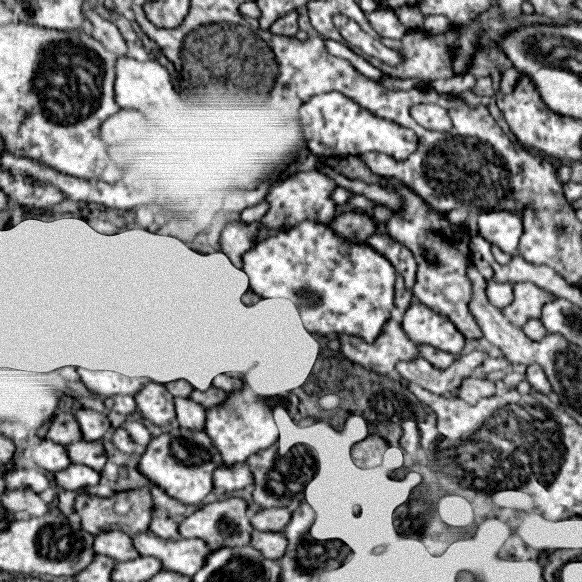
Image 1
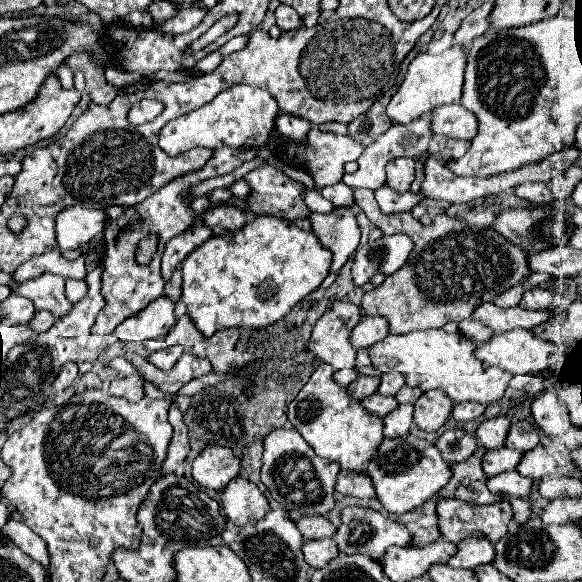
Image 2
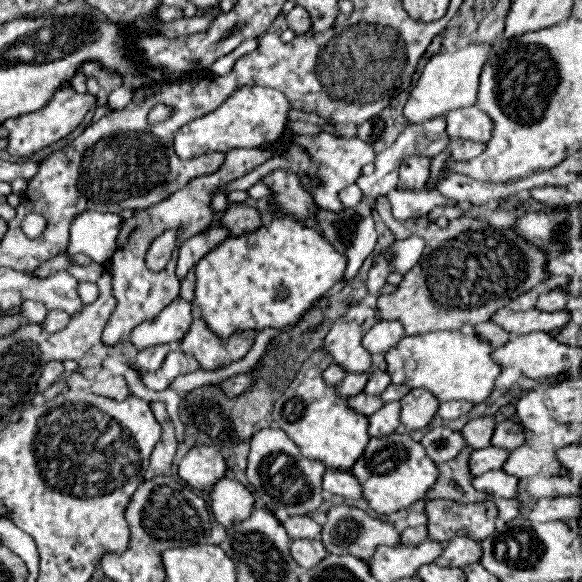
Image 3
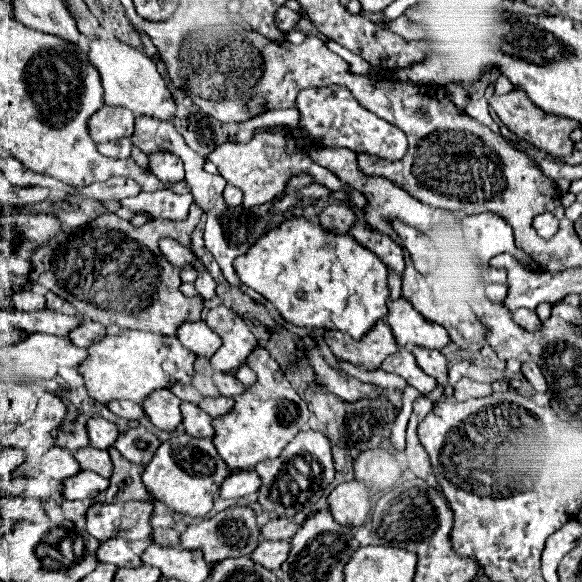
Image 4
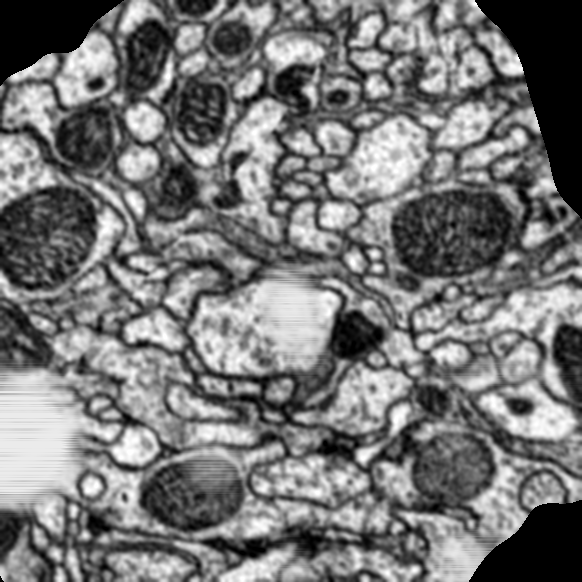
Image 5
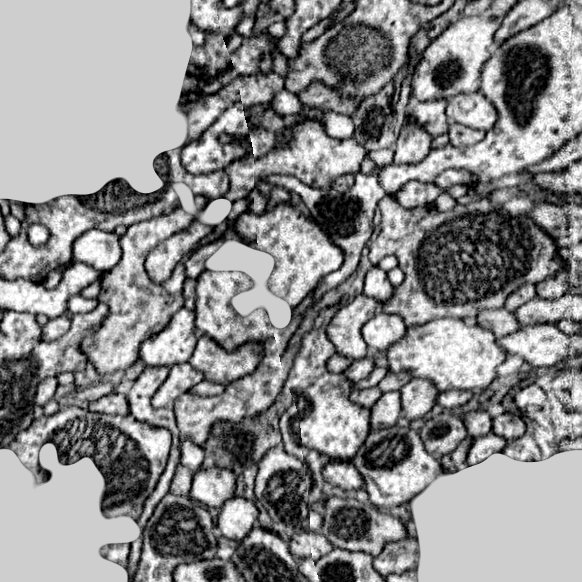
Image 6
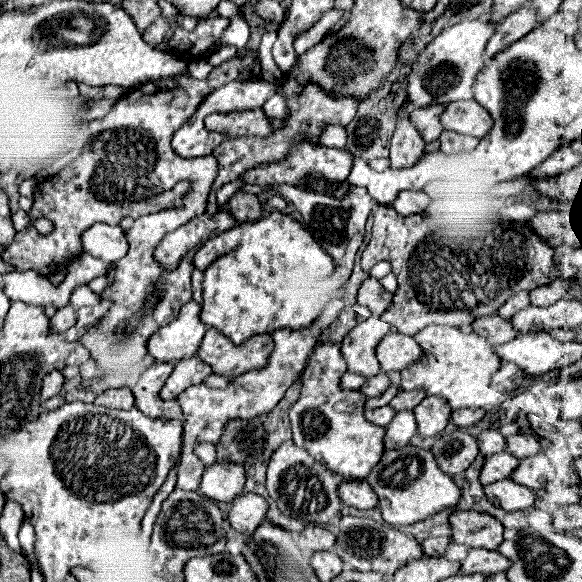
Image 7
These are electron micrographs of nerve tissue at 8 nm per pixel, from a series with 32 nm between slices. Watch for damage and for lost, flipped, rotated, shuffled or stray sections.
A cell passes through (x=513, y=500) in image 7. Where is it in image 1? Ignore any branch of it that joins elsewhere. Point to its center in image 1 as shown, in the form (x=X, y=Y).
(x=77, y=477)

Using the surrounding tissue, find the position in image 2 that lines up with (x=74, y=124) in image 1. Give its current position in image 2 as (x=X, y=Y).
(x=502, y=118)

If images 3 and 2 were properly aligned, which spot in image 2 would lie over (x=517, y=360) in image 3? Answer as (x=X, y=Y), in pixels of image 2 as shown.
(x=503, y=358)

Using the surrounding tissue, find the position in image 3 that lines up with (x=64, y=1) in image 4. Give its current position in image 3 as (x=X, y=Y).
(x=517, y=1)

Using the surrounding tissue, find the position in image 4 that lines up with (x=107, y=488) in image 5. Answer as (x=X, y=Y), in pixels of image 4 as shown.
(x=532, y=214)

